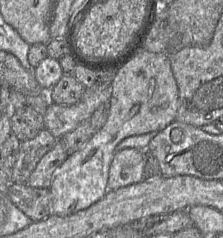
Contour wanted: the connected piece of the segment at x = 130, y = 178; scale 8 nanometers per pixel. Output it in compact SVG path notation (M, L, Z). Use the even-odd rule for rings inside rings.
M124 148L117 151L110 165L107 188L117 190L144 180L143 151Z

